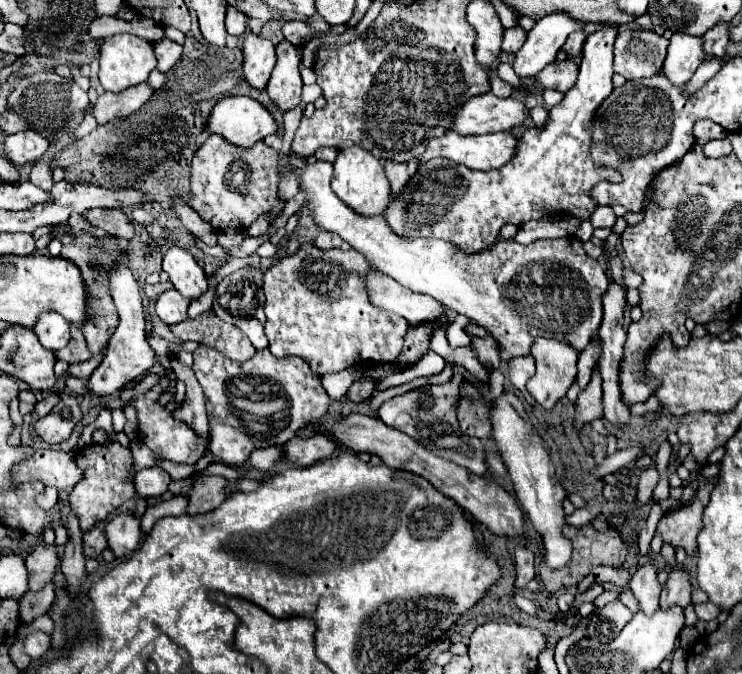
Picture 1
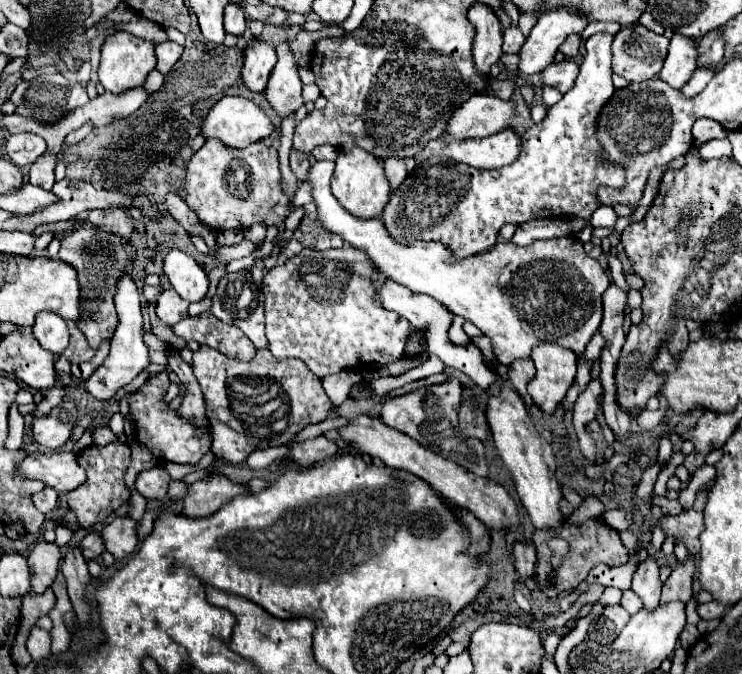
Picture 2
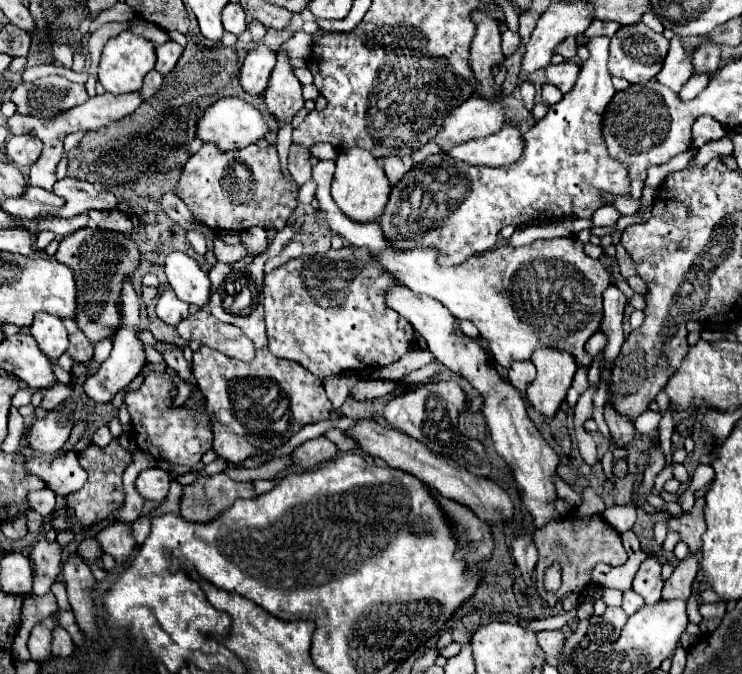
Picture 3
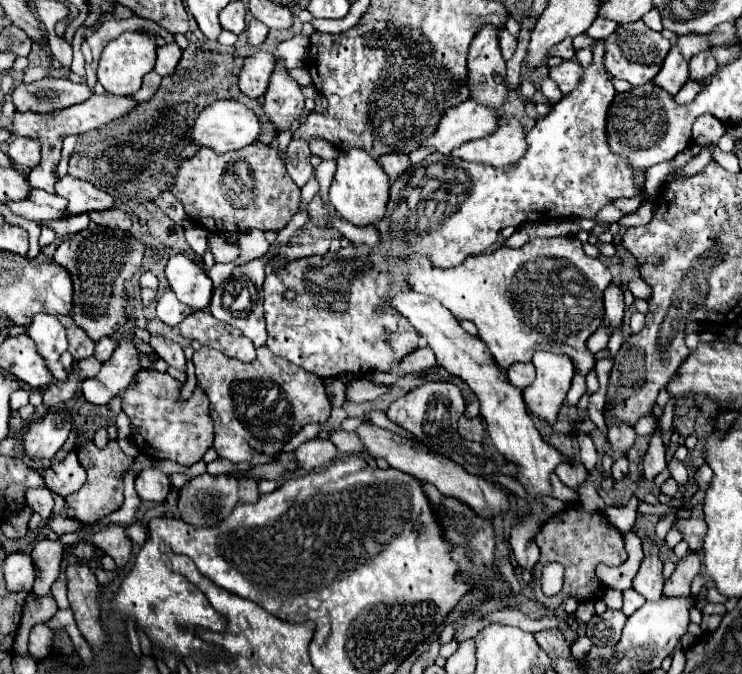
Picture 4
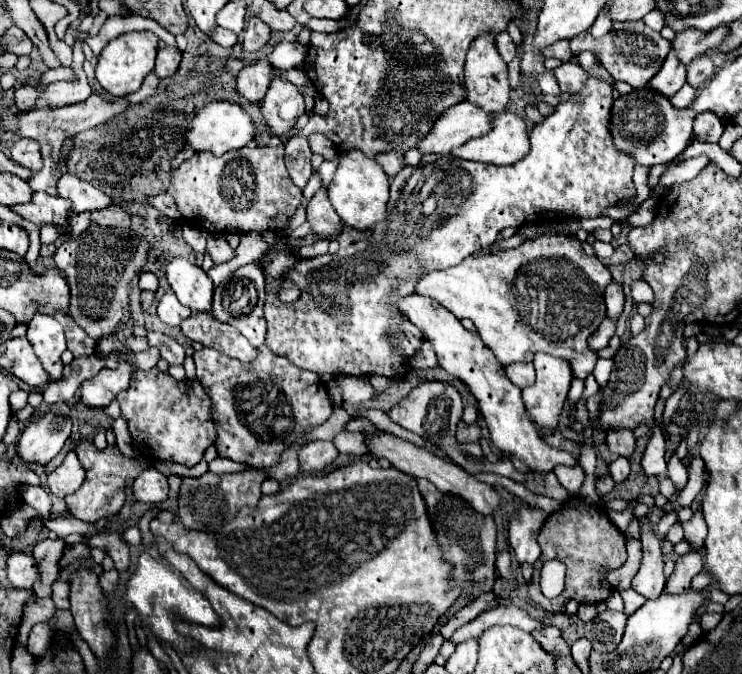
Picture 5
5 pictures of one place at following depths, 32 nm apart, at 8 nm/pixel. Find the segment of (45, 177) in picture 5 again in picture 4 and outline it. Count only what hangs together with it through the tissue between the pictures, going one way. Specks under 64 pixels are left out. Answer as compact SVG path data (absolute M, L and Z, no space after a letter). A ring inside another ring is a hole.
M92 94L86 102L82 104L76 104L76 106L68 106L64 110L56 110L56 112L50 112L50 114L38 114L38 112L26 112L26 114L20 114L16 112L12 122L14 122L14 132L18 136L28 136L28 138L38 138L40 144L42 144L42 162L36 170L30 172L30 186L32 188L42 188L46 192L54 192L54 184L58 180L58 172L56 172L56 166L60 162L60 150L62 150L62 140L70 134L82 134L82 132L88 132L88 130L94 130L94 128L100 128L102 124L110 122L110 120L116 120L124 114L128 114L132 108L136 106L136 102L130 98L130 96L112 96L112 94Z

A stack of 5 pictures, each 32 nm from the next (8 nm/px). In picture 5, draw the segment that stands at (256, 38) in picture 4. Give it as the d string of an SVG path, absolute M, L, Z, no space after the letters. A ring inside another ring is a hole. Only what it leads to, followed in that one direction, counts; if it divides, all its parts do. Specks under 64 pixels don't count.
M250 16L242 32L242 46L246 52L258 52L270 38L270 26L264 24L258 16Z

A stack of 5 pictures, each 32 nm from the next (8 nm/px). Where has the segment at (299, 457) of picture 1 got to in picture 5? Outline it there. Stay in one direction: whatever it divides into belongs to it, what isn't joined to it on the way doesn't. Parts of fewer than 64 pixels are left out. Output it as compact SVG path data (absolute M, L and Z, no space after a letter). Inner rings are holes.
M312 442L300 450L300 468L308 474L314 474L334 464L338 456L340 454L332 442Z

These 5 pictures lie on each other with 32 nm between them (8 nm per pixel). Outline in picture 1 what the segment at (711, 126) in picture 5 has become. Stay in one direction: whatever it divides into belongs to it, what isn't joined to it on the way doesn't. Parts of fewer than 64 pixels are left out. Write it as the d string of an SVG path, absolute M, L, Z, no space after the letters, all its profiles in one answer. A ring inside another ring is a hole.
M698 120L696 124L694 124L694 138L696 138L696 144L706 144L706 142L710 142L710 140L714 140L714 138L726 138L726 130L720 126L720 124L716 124L716 122L712 122L712 120Z

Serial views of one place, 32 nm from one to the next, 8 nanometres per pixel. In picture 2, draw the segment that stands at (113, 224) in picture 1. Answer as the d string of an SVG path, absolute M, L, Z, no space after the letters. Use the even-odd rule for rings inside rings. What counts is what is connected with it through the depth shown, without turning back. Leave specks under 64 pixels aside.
M112 208L112 210L90 210L88 212L88 222L94 224L96 228L120 234L130 238L134 232L132 218L122 210L122 208Z

